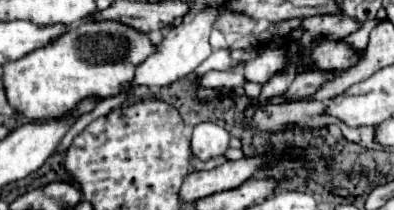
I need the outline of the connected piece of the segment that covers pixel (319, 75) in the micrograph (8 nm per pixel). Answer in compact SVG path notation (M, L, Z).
M311 70L311 72L301 72L293 84L279 96L271 96L269 104L287 104L287 102L295 102L307 96L313 96L323 82L333 80L337 74L327 74L327 70Z

